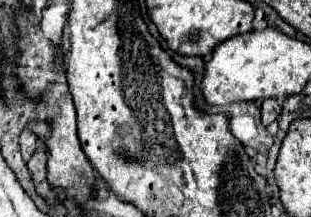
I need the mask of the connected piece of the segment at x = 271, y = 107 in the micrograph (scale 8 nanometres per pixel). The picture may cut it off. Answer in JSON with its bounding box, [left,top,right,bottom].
[261,100,281,126]

